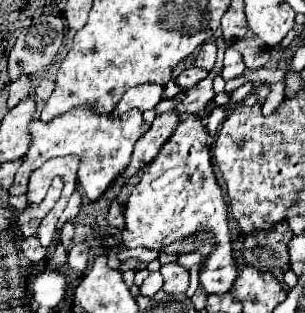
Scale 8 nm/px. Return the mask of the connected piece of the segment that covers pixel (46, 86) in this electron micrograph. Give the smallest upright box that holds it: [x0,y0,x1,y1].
[35,79,55,101]

